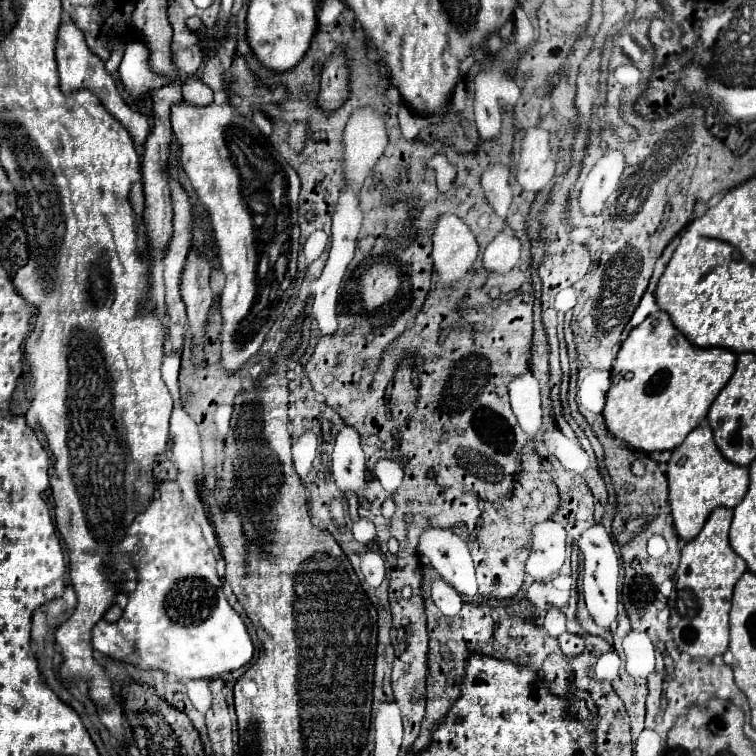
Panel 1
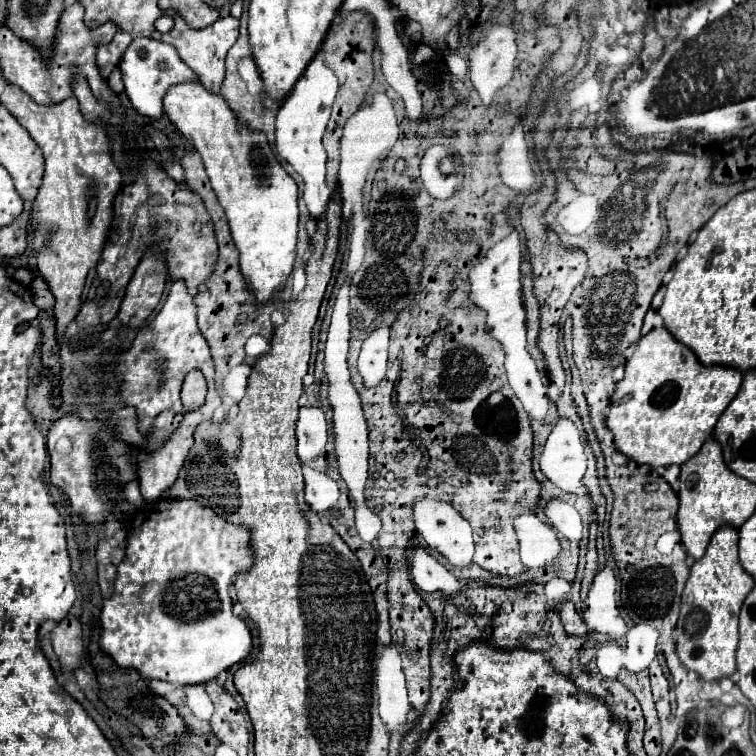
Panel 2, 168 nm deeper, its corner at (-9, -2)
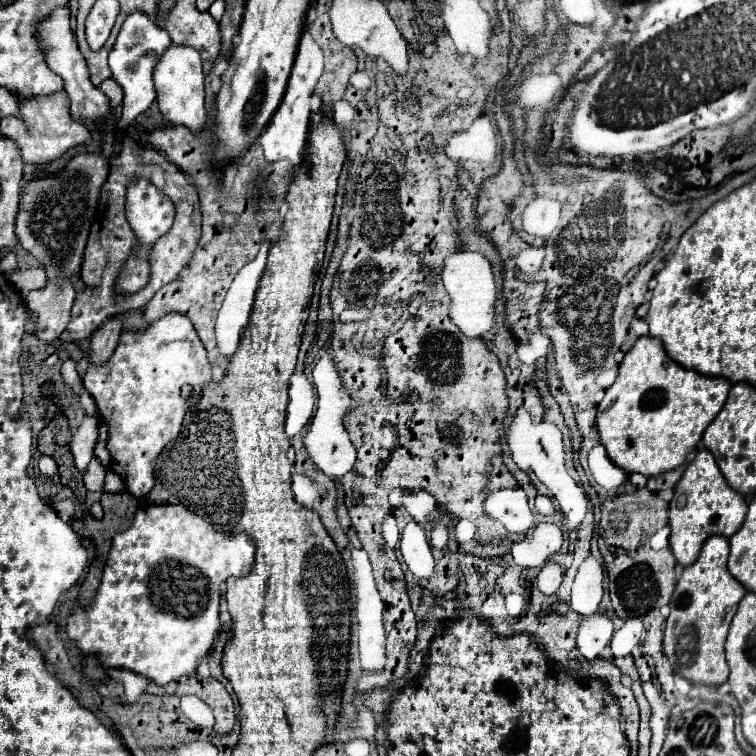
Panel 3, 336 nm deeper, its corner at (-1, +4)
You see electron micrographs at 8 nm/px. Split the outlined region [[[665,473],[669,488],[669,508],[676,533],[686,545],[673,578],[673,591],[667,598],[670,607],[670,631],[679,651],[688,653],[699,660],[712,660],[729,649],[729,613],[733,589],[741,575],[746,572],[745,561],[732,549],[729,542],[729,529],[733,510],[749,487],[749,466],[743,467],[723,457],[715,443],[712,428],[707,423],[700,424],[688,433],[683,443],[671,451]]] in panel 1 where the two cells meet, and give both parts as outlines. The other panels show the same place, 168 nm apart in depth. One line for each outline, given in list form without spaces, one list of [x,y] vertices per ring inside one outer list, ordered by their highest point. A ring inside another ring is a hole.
[[[700,424],[688,433],[683,443],[671,451],[665,473],[669,488],[669,508],[676,533],[686,542],[696,538],[710,512],[716,507],[734,507],[742,501],[749,487],[749,466],[743,467],[723,457],[715,443],[712,428]]]
[[[716,507],[710,512],[696,538],[686,542],[673,578],[673,591],[667,598],[670,631],[679,651],[699,660],[712,660],[729,649],[729,613],[733,589],[746,572],[745,561],[732,549],[729,529],[733,509]]]

